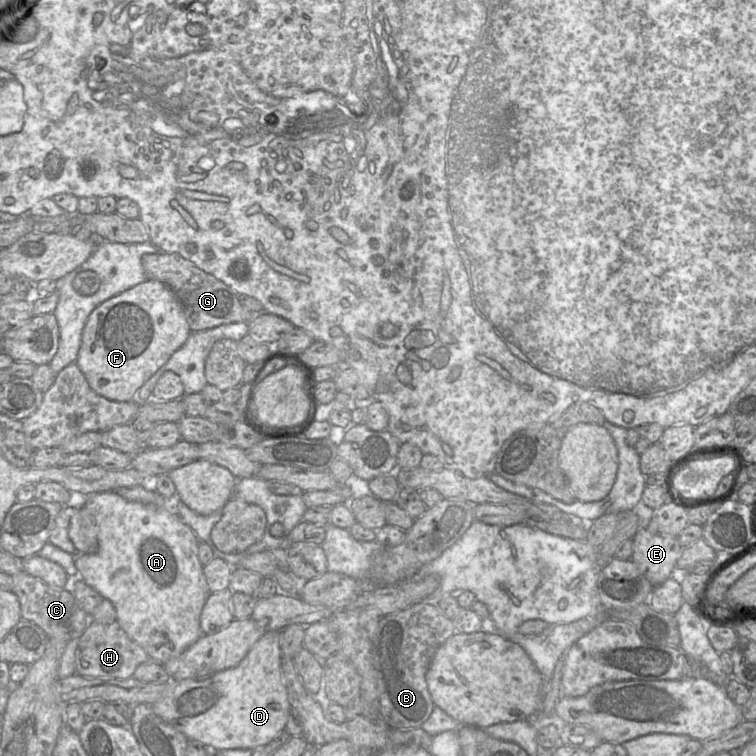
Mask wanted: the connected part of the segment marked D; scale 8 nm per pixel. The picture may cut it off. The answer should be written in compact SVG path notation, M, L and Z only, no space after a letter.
M266 631L237 666L204 679L173 681L173 691L170 695L152 705L154 712L188 739L197 740L212 751L254 750L268 744L285 730L291 707L281 674L280 637L281 631Z

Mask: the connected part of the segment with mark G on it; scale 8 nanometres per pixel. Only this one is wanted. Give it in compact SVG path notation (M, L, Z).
M157 251L143 255L141 262L147 279L162 282L177 296L185 309L191 332L233 322L248 323L257 314L242 305L239 294L232 288L177 253Z

